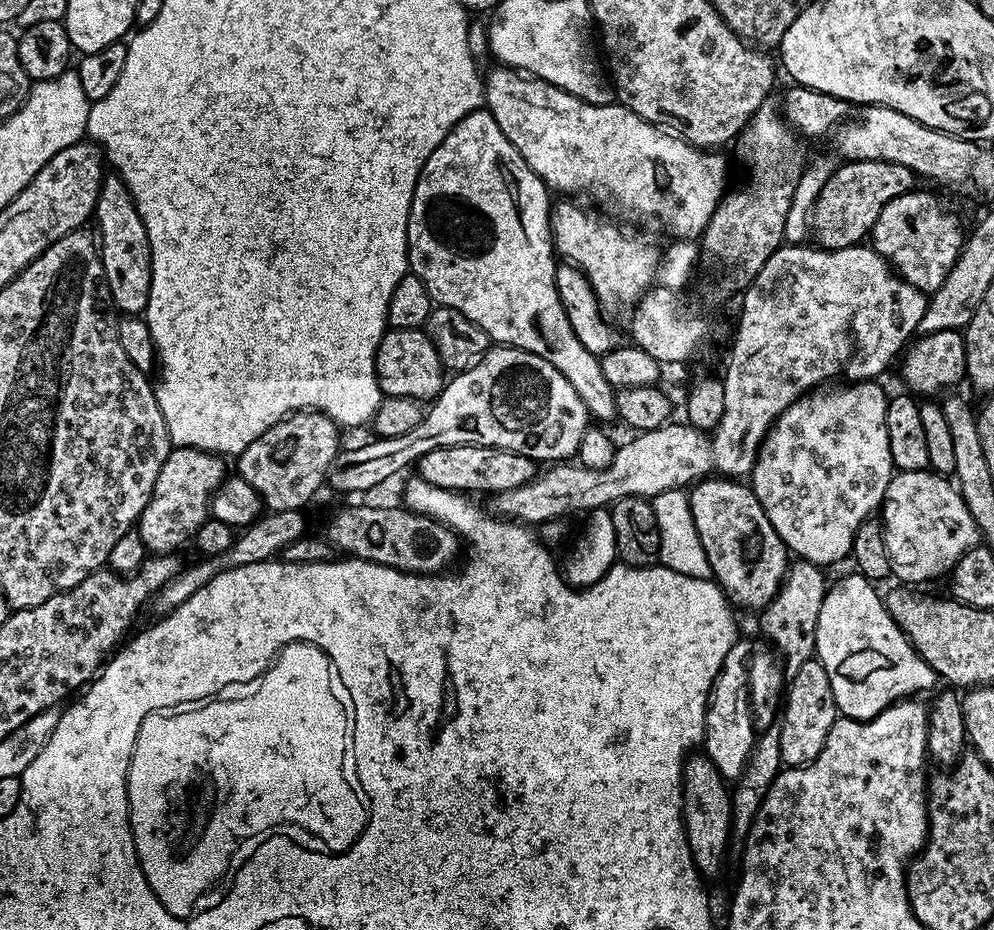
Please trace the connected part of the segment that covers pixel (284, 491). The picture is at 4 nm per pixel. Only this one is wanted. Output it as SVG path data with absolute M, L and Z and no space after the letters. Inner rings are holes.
M293 412L254 438L254 442L240 452L238 475L250 482L268 512L307 509L316 491L325 487L330 462L334 462L337 452L341 451L340 432L341 429L325 412Z

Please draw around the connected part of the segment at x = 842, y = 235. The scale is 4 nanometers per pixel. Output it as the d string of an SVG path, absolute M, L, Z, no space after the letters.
M849 160L841 163L822 186L810 213L810 236L819 247L842 250L861 243L871 233L878 214L894 198L913 191L918 177L906 166L885 160Z

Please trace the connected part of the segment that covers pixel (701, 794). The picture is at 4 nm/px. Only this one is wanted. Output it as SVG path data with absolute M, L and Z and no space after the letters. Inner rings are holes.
M703 754L689 755L684 761L682 815L696 871L704 878L718 875L724 864L724 851L732 836L732 798L724 777Z

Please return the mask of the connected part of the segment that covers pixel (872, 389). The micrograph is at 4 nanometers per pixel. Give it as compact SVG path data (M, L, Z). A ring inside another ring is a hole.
M872 380L836 382L831 386L820 386L805 395L799 396L774 421L771 430L764 435L764 441L760 443L760 452L756 455L756 461L750 473L750 487L752 493L758 498L758 502L762 502L762 510L766 510L766 518L770 518L770 526L776 531L778 538L782 538L782 542L793 557L808 560L811 564L821 566L838 563L843 556L845 559L851 553L854 534L858 532L858 526L881 507L887 487L890 486L894 475L892 459L890 458L890 438L886 434L886 406L889 399L889 393L884 393Z

